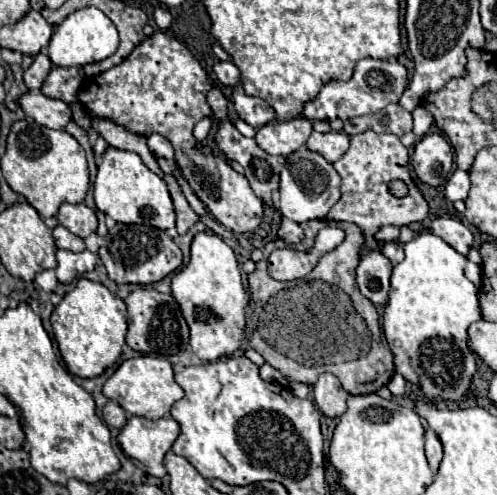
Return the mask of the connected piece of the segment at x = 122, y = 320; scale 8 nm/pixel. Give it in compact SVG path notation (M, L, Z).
M80 278L76 288L70 290L62 302L54 308L52 312L52 330L54 330L54 338L60 350L60 356L68 368L70 374L80 376L80 378L96 378L100 376L106 368L110 368L122 354L122 346L124 346L124 338L126 338L126 304L124 300L120 300L114 292L110 292L104 284L100 282L92 282L86 278Z

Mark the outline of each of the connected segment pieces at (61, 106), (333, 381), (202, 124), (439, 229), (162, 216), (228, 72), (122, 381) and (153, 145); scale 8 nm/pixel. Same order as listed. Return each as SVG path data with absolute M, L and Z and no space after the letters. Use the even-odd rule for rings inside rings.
M26 92L20 96L20 106L26 116L34 118L38 124L54 130L62 130L70 120L70 108L62 100L44 96L42 92Z
M320 374L312 390L314 390L314 402L324 416L338 418L346 412L348 392L340 386L340 380L334 374Z
M204 118L204 120L200 120L200 122L196 124L196 128L194 128L194 136L196 136L196 140L202 142L202 140L210 134L210 128L212 128L212 118Z
M436 218L432 220L430 230L464 256L468 254L468 250L474 244L472 232L460 220L454 220L454 218Z
M116 148L104 152L94 182L94 202L98 210L120 224L148 224L160 230L174 228L174 206L164 180L150 172L134 152Z
M218 62L214 66L214 72L216 72L218 80L224 86L238 86L240 84L240 70L234 64L230 64L230 62Z
M136 356L124 360L114 370L114 374L104 382L102 392L108 400L118 402L128 414L150 420L158 420L164 414L168 414L172 404L184 396L184 390L174 382L174 372L170 362L166 358L156 358L156 356Z
M152 134L148 136L148 148L152 152L152 156L158 160L158 158L166 158L166 160L172 160L174 158L174 148L170 146L170 142L160 136L160 134Z

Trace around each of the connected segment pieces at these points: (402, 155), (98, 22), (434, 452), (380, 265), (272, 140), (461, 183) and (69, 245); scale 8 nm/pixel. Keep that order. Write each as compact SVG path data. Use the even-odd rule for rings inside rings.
M366 130L352 136L348 152L334 162L336 172L342 176L342 196L328 212L326 220L344 220L360 226L364 236L374 236L382 226L406 226L412 222L422 222L428 216L428 202L414 184L408 168L408 150L402 146L394 134L376 134ZM400 178L408 186L408 196L394 198L388 192L388 182Z
M80 8L72 12L52 34L50 44L46 48L48 58L54 66L86 66L92 62L100 62L112 56L118 48L118 30L114 22L98 8Z
M432 430L426 432L426 458L428 458L428 464L432 466L432 472L438 472L438 466L442 460L442 444Z
M372 250L360 260L360 266L356 270L356 282L360 292L374 306L384 306L388 302L390 272L392 262L380 250Z
M304 116L288 122L272 122L256 132L256 144L272 156L288 156L306 144L312 134L312 122Z
M456 168L456 170L452 172L452 176L448 178L446 186L444 186L444 196L446 196L446 200L450 200L451 202L466 200L468 190L470 190L468 172Z
M56 226L54 228L54 240L56 240L56 246L58 248L64 248L64 250L70 250L70 252L82 252L86 246L84 246L84 240L74 236L70 230L66 230L64 226Z

